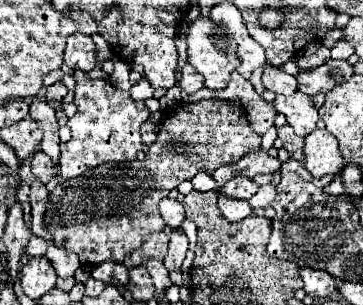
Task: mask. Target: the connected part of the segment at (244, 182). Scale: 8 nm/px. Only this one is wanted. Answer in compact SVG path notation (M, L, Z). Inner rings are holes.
M238 175L238 177L230 179L230 181L222 187L220 193L226 195L226 197L234 197L234 199L250 199L252 195L256 195L256 191L258 191L258 185L256 185L252 179Z

